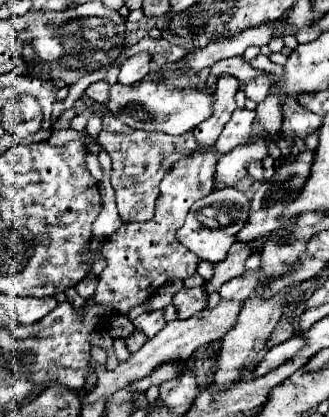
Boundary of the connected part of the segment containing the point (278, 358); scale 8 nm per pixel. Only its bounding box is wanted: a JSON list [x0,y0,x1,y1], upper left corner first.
[253,335,307,377]

